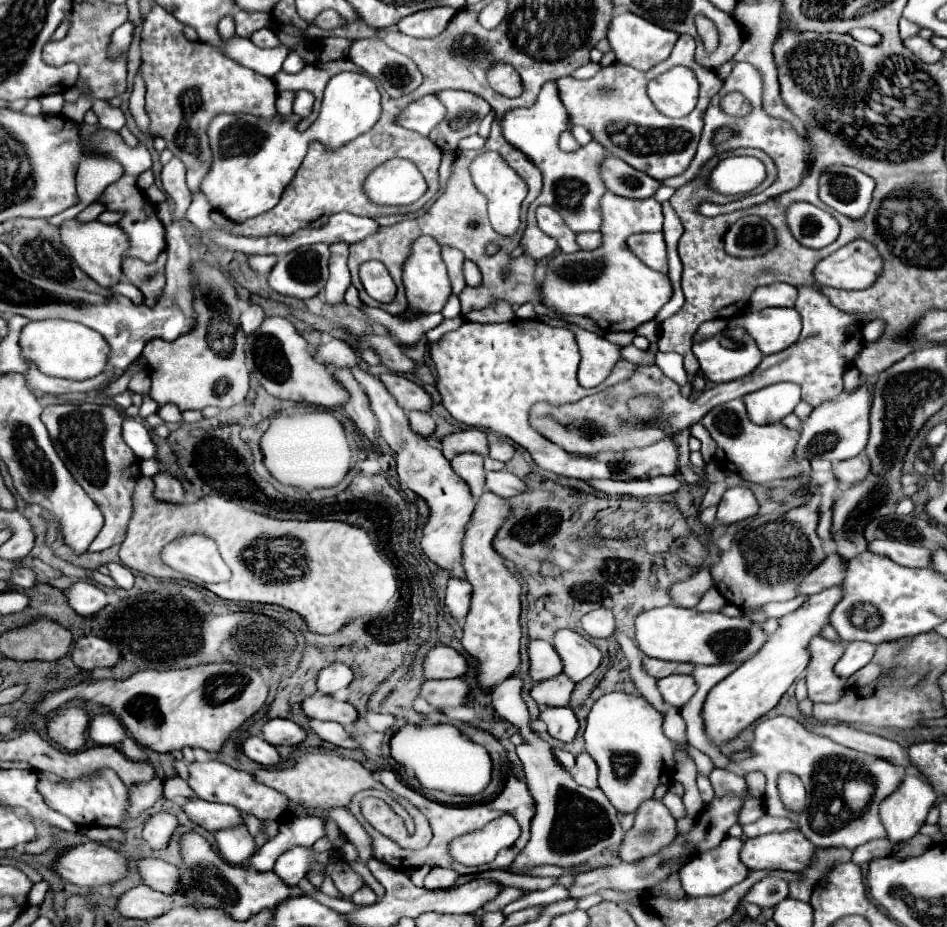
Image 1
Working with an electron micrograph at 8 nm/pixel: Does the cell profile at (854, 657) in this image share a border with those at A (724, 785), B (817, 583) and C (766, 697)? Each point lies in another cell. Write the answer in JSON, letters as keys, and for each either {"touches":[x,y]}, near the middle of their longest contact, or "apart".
{"A":"apart","B":"apart","C":"apart"}

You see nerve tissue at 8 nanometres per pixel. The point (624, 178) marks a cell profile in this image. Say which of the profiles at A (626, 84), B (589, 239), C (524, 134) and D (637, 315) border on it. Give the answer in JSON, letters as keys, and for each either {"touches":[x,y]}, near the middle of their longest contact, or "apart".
{"A":{"touches":[634,167]},"B":"apart","C":{"touches":[599,172]},"D":{"touches":[628,197]}}

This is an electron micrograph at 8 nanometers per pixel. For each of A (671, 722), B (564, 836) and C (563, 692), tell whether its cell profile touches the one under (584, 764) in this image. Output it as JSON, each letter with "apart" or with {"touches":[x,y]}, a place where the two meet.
{"A":"apart","B":{"touches":[580,783]},"C":"apart"}

